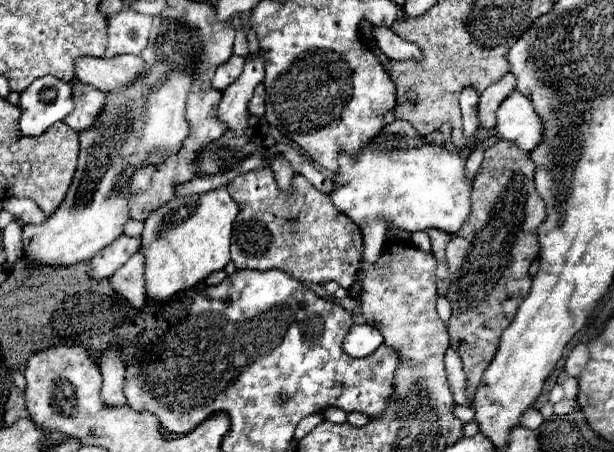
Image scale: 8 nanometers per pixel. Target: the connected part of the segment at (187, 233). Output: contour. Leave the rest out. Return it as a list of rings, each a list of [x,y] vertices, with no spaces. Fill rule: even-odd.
[[[225,186],[203,194],[173,198],[169,204],[157,208],[145,220],[145,230],[141,234],[147,296],[151,300],[167,300],[175,292],[195,286],[211,272],[223,270],[229,262],[229,244],[237,214],[239,204],[235,204]]]

